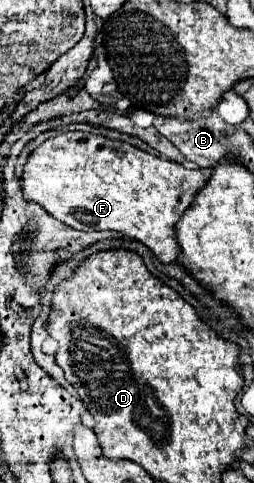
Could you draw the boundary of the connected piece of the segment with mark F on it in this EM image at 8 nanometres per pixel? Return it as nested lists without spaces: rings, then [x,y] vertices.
[[[75,131],[75,139],[57,135],[41,143],[27,157],[19,181],[25,201],[41,205],[57,221],[81,231],[119,231],[147,245],[163,263],[173,263],[179,253],[175,223],[205,185],[207,175],[129,143]]]

